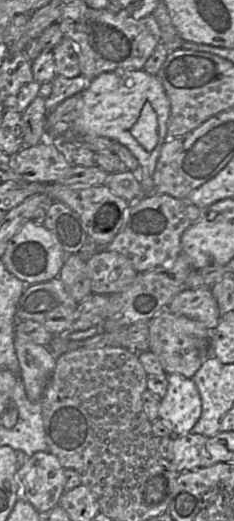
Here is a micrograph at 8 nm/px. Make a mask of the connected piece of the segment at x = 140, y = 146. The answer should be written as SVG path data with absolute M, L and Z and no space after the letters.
M126 69L105 72L91 80L89 86L81 92L81 96L76 119L69 125L64 135L55 139L68 140L73 135L97 135L121 143L131 151L140 164L142 195L153 194L153 175L162 146L168 140L167 130L170 115L170 101L161 80L157 75L148 74L144 70Z

